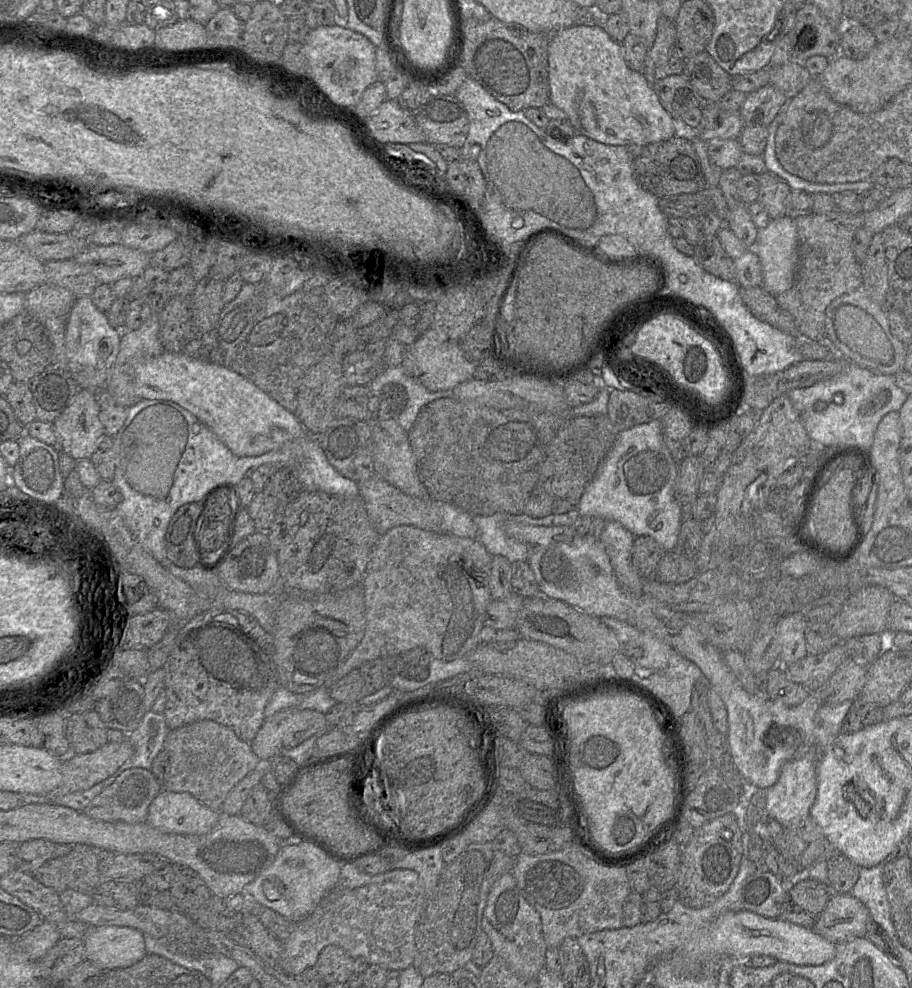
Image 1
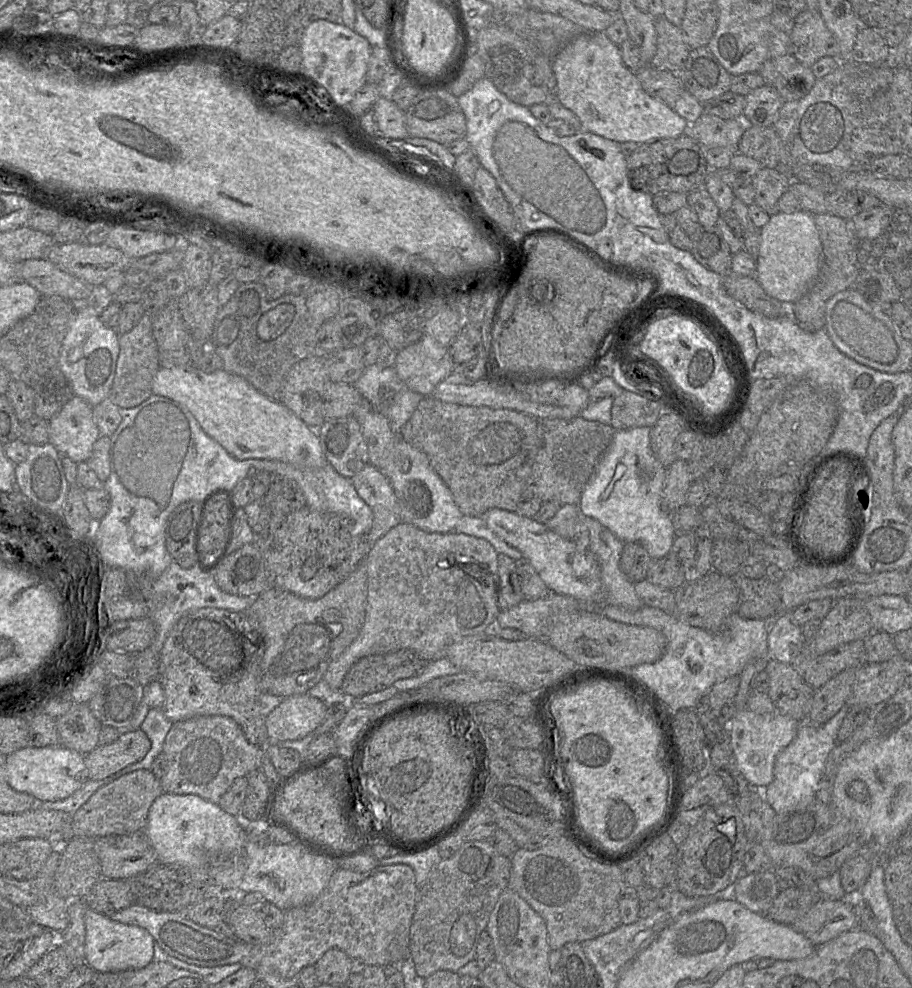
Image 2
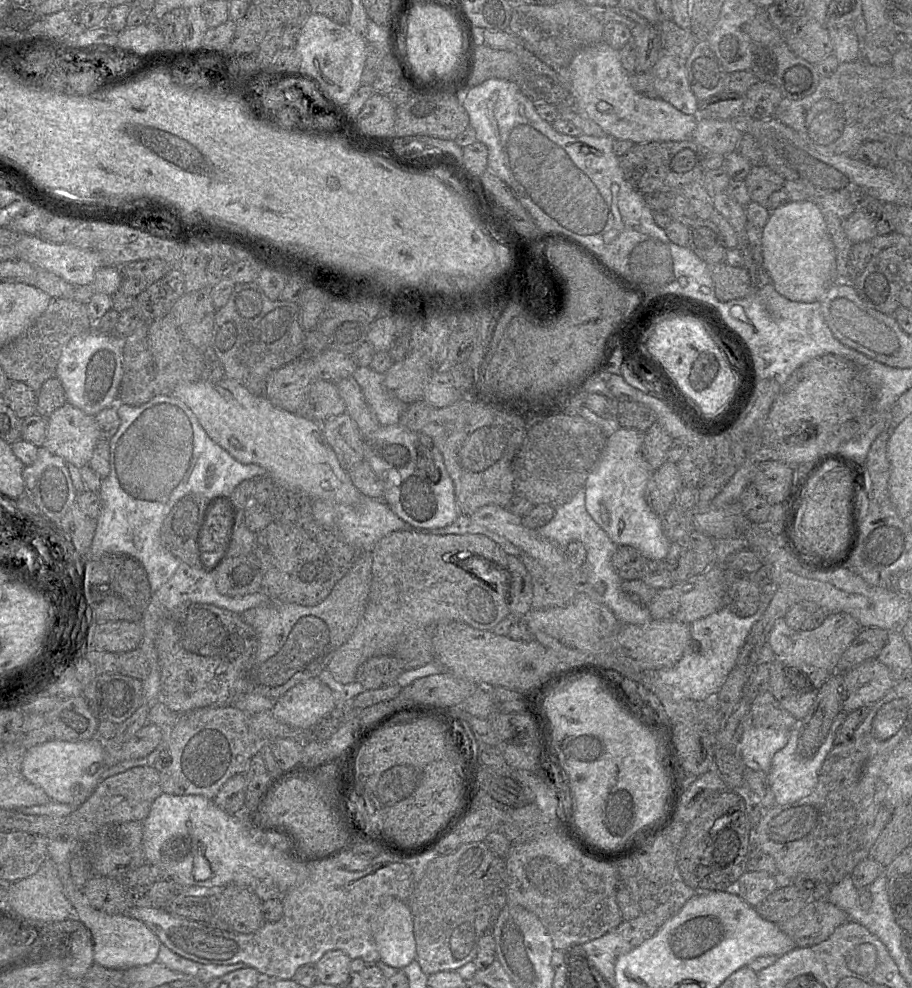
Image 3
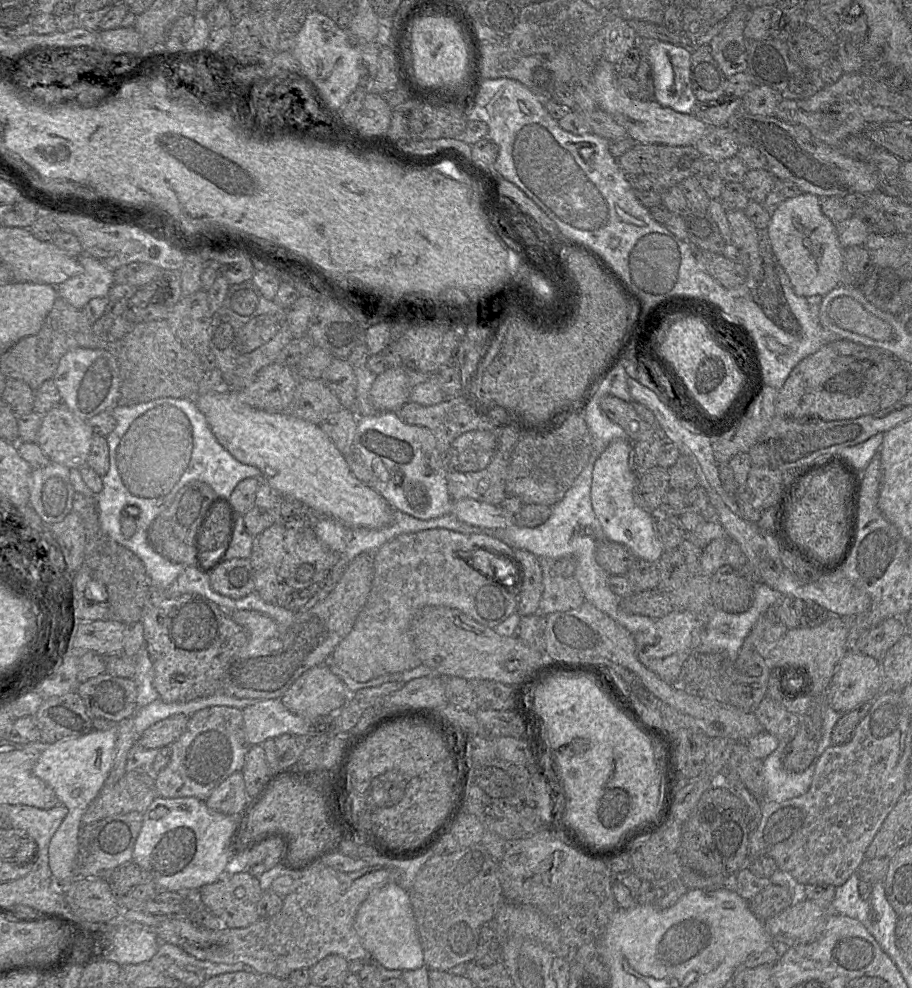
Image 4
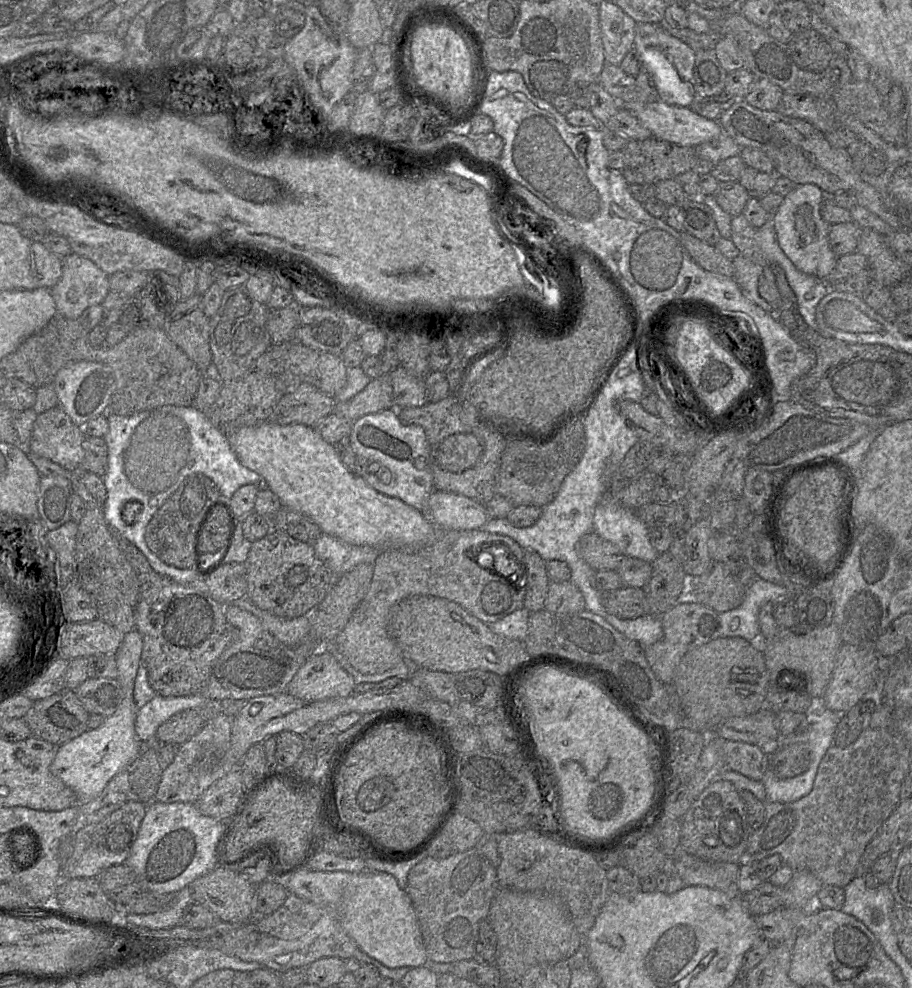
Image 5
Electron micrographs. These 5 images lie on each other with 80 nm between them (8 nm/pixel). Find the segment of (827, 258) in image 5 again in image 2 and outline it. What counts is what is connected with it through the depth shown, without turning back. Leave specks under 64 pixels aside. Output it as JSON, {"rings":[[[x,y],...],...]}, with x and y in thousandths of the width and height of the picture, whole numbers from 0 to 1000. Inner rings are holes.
{"rings":[[[877,213],[870,216],[853,214],[833,231],[833,248],[829,261],[828,280],[838,295],[846,302],[860,308],[870,308],[888,291],[898,277],[901,259],[901,247],[896,233],[893,217]]]}

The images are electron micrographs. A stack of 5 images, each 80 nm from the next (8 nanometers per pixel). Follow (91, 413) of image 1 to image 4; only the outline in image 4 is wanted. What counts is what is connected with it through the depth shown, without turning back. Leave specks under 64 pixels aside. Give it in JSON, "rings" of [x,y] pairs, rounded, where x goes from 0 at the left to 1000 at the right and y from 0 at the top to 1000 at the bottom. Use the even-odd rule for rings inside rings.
{"rings":[[[67,408],[46,421],[39,448],[56,468],[67,470],[76,475],[89,475],[94,472],[99,459],[101,434],[96,425],[84,422],[76,413]]]}

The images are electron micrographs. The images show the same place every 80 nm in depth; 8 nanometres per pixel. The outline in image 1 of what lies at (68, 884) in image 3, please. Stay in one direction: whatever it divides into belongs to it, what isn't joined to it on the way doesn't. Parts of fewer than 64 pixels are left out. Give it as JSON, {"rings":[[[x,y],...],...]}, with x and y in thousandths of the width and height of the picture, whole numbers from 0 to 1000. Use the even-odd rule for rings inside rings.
{"rings":[[[99,938],[91,952],[94,972],[115,982],[141,979],[161,966],[157,945],[143,938]]]}

